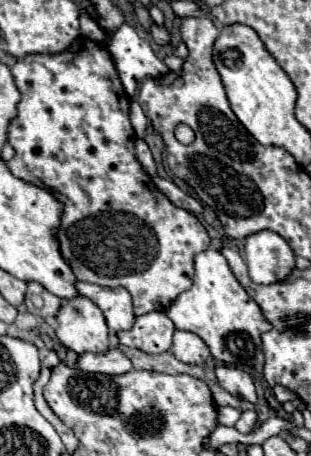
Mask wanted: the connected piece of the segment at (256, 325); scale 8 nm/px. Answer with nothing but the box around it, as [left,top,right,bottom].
[166,249,270,373]

